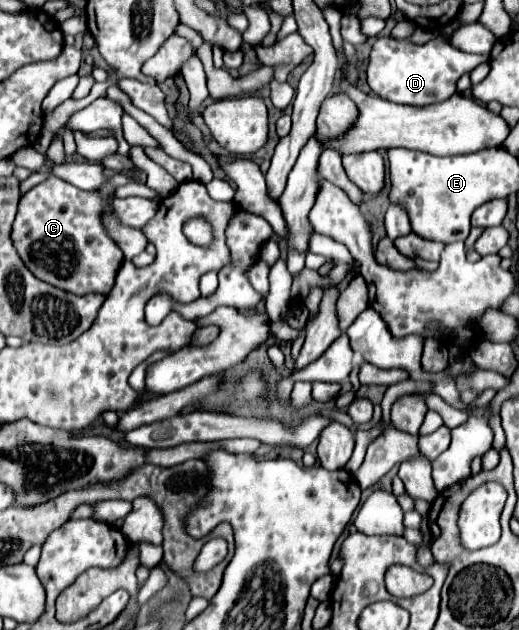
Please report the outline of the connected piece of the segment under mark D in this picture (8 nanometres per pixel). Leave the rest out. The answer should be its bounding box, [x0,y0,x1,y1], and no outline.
[367,18,489,106]

